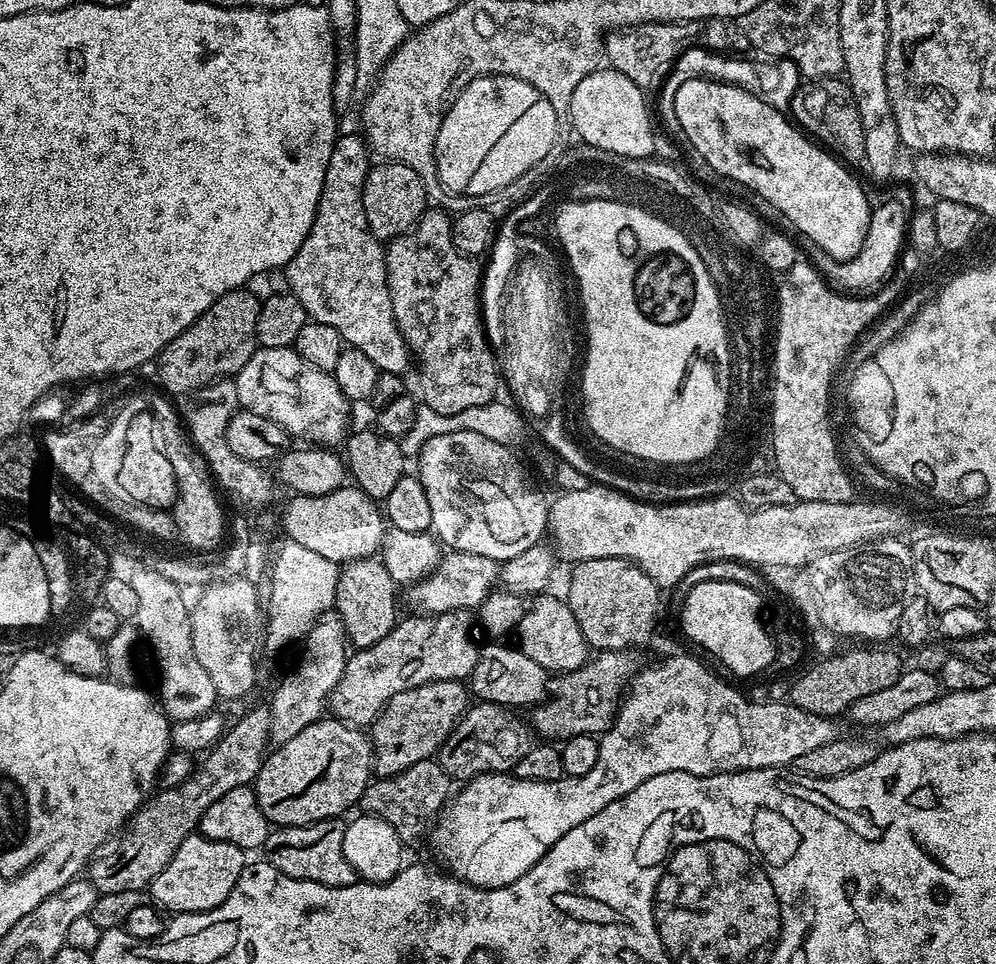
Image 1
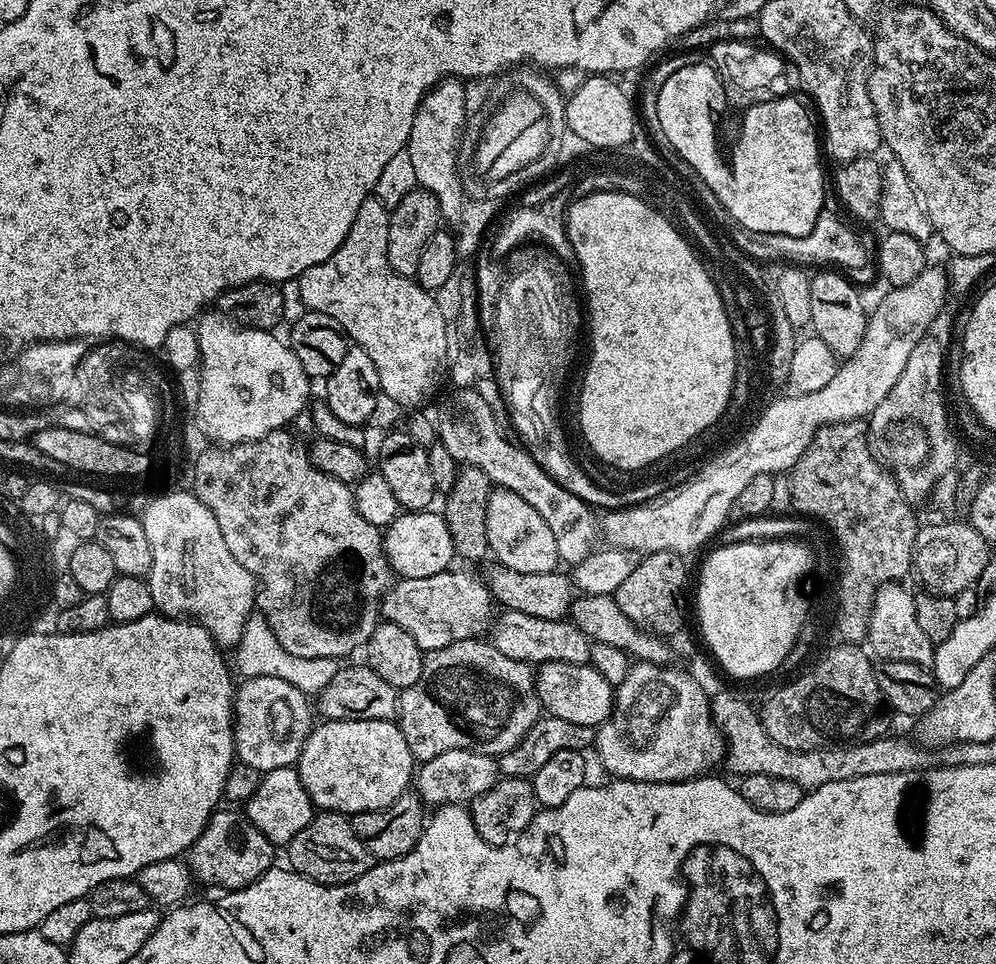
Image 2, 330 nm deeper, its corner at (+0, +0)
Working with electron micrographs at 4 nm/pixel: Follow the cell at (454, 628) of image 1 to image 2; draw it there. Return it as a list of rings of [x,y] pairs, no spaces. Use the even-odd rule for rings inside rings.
[[[521,612],[503,613],[504,617],[500,621],[495,621],[491,629],[490,643],[506,658],[511,660],[523,660],[533,666],[539,666],[546,662],[570,662],[571,664],[587,664],[588,655],[592,649],[588,637],[578,630],[576,625],[567,619],[547,620],[546,618],[534,618],[530,614]]]

